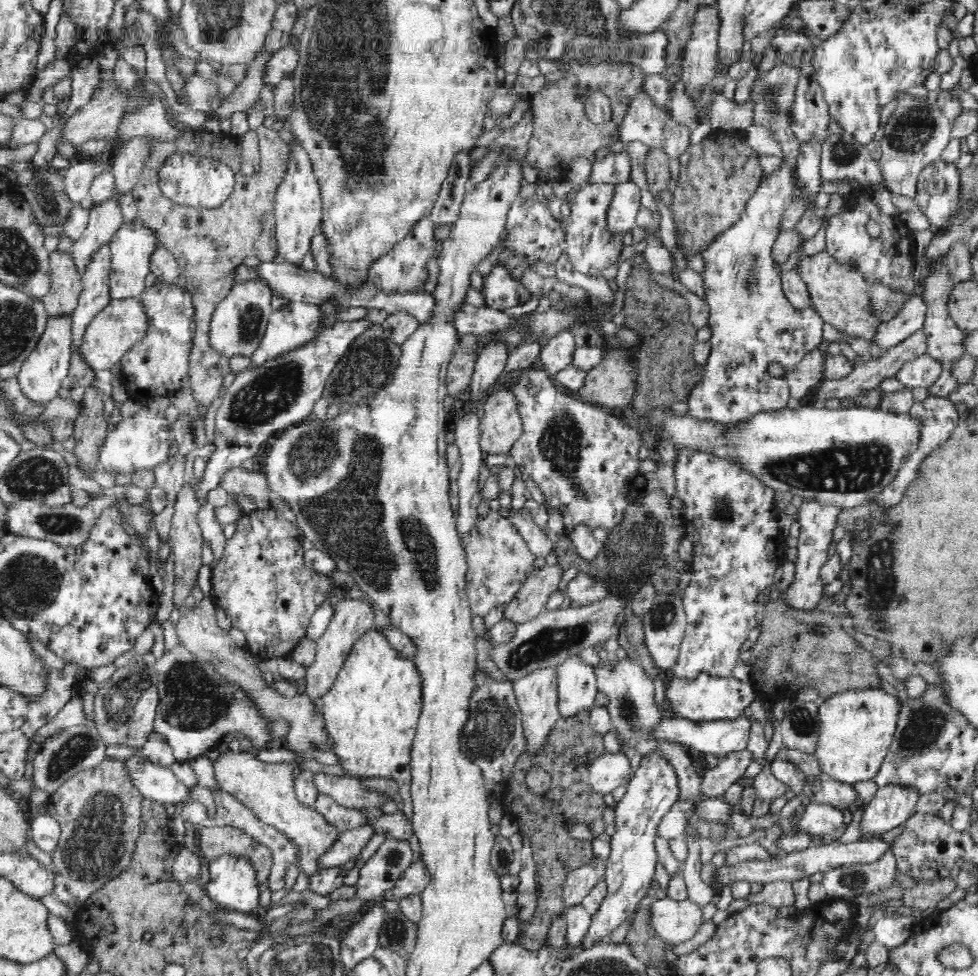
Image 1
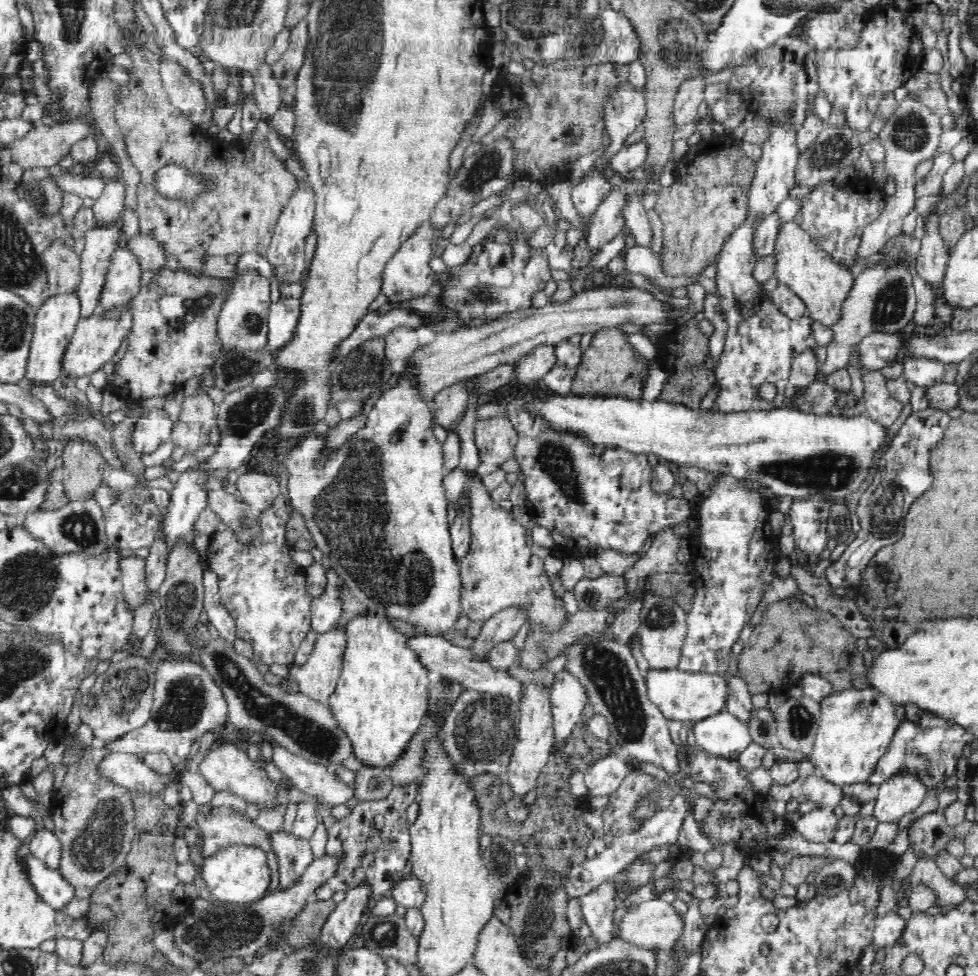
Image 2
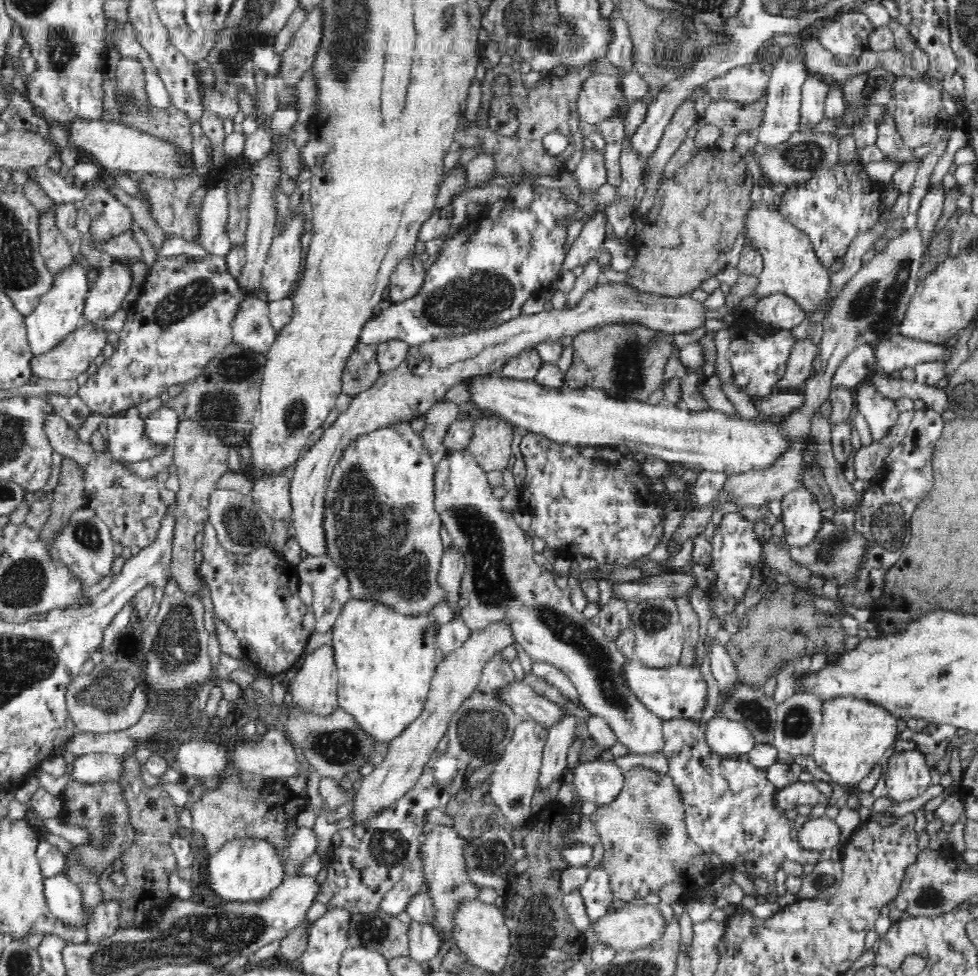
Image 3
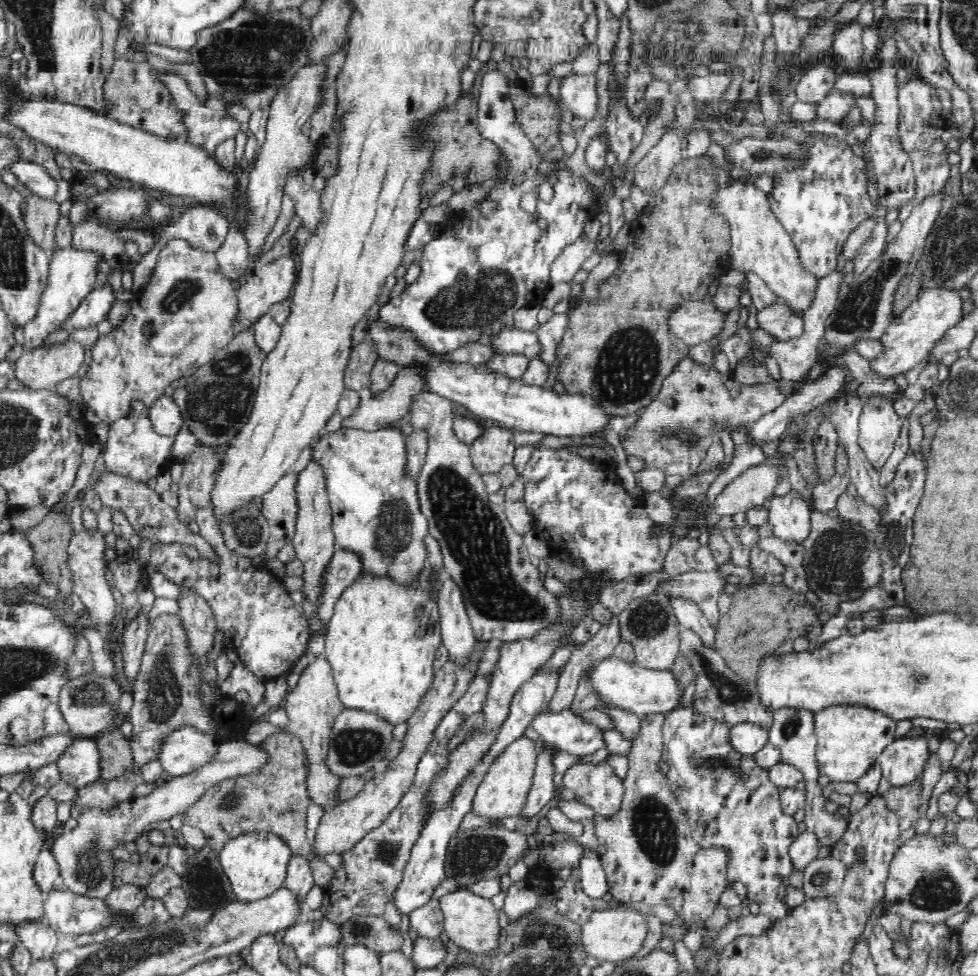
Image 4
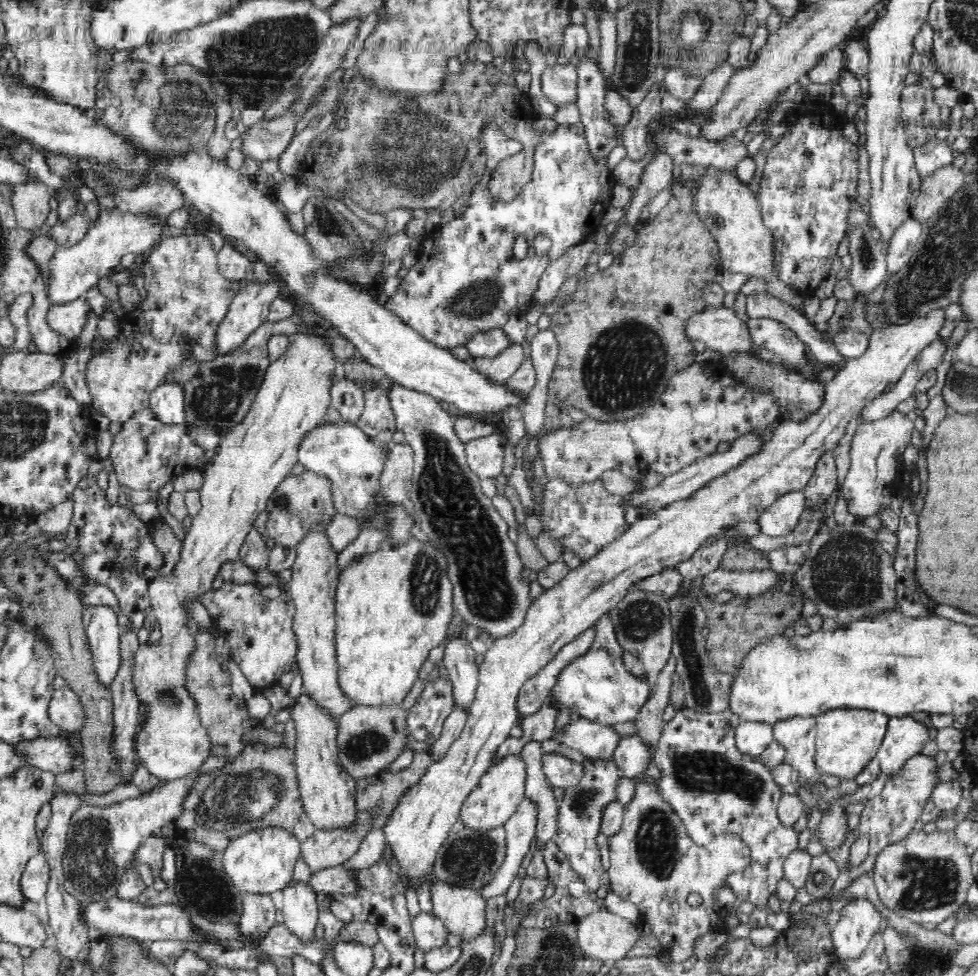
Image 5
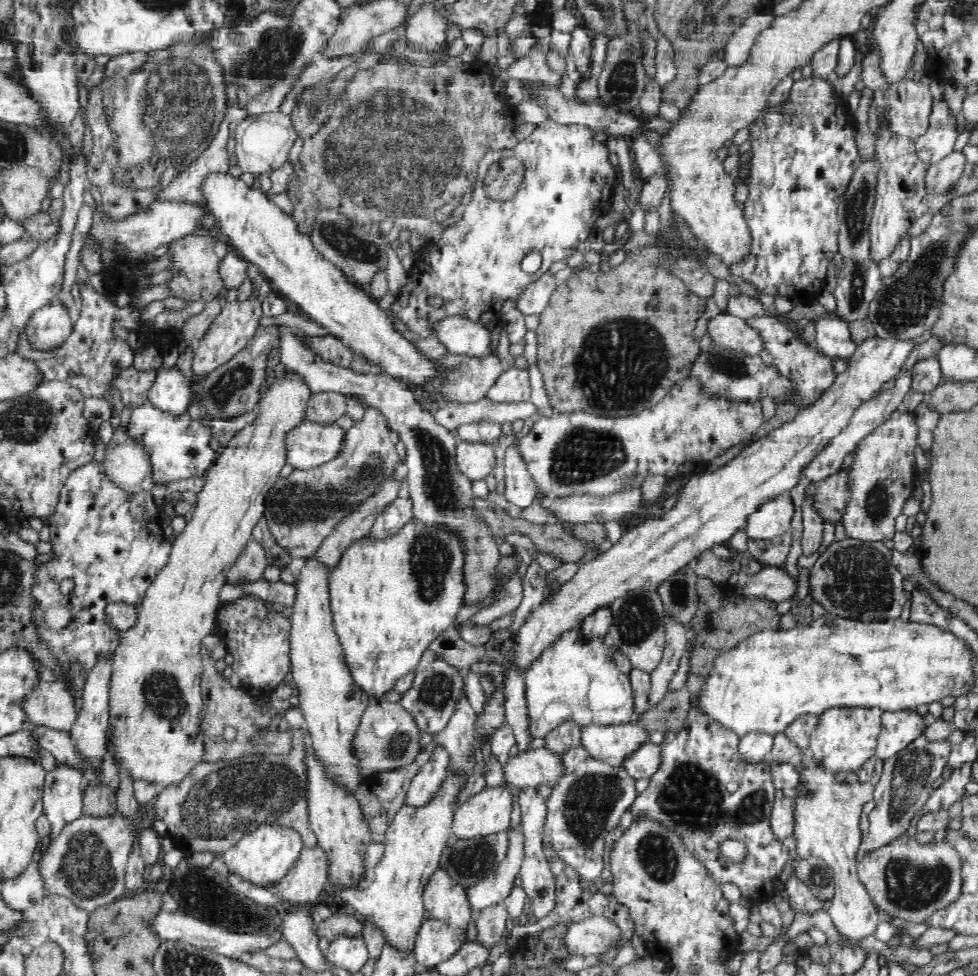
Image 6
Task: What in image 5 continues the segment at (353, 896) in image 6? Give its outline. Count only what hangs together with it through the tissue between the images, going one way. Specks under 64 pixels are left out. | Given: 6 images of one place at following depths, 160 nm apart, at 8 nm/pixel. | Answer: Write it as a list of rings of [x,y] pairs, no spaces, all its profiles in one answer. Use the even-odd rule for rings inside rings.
[[[934,307],[929,311],[926,311],[923,315],[919,317],[912,317],[905,321],[905,323],[890,323],[880,327],[879,329],[876,328],[872,334],[869,335],[869,347],[868,351],[865,352],[863,356],[860,356],[856,359],[850,359],[849,362],[842,368],[838,369],[838,373],[835,375],[831,382],[828,382],[825,385],[825,398],[824,402],[822,402],[822,408],[819,409],[818,413],[812,413],[806,420],[798,423],[794,423],[789,418],[785,417],[784,419],[780,419],[778,424],[775,426],[773,431],[771,432],[770,436],[766,440],[766,444],[764,444],[764,450],[760,452],[760,454],[756,454],[756,456],[750,456],[750,458],[746,458],[742,464],[739,464],[736,468],[730,470],[728,474],[724,474],[724,476],[720,475],[720,478],[716,478],[713,482],[710,482],[708,486],[700,491],[697,491],[694,496],[688,498],[684,501],[674,502],[669,504],[667,507],[664,507],[660,510],[655,512],[651,512],[649,514],[642,514],[639,516],[638,520],[631,524],[621,537],[618,537],[614,544],[610,544],[610,546],[606,546],[605,549],[602,549],[600,553],[596,554],[596,557],[592,558],[592,560],[586,561],[582,563],[579,567],[568,571],[568,574],[557,582],[552,588],[544,590],[536,600],[534,600],[534,604],[530,606],[530,610],[528,610],[528,614],[526,614],[526,622],[524,622],[523,626],[510,637],[502,638],[498,640],[494,640],[492,646],[484,653],[484,660],[483,663],[479,665],[479,678],[477,684],[477,692],[475,694],[475,699],[471,702],[468,720],[466,721],[464,730],[462,734],[448,747],[448,750],[443,754],[440,760],[434,760],[433,763],[428,766],[427,771],[420,777],[420,780],[412,787],[401,799],[399,805],[393,811],[393,814],[390,816],[386,826],[383,828],[384,835],[386,841],[391,843],[393,849],[393,856],[397,859],[398,865],[401,872],[401,876],[403,876],[403,880],[409,879],[406,884],[413,884],[413,887],[416,890],[416,883],[424,874],[430,874],[430,870],[435,870],[435,858],[436,854],[442,846],[442,842],[448,838],[448,834],[450,834],[452,826],[457,822],[459,818],[460,811],[462,810],[462,805],[464,804],[465,798],[471,793],[471,790],[474,790],[474,787],[480,782],[482,776],[487,771],[487,769],[492,765],[492,760],[498,752],[498,746],[504,742],[508,736],[510,736],[510,730],[512,730],[512,726],[515,725],[515,721],[517,720],[517,698],[522,688],[522,685],[533,676],[538,674],[538,671],[544,668],[551,660],[554,660],[556,654],[558,654],[559,650],[566,646],[569,642],[572,642],[581,633],[584,633],[586,630],[589,630],[593,624],[597,621],[597,618],[600,618],[602,614],[610,612],[617,604],[622,600],[622,597],[634,586],[635,582],[638,579],[644,578],[646,575],[651,575],[656,571],[661,571],[664,567],[672,567],[677,566],[678,562],[681,560],[687,559],[691,556],[691,554],[704,543],[706,538],[713,536],[715,539],[720,537],[724,531],[728,528],[734,527],[738,522],[756,522],[760,518],[760,514],[765,512],[765,510],[780,496],[784,494],[788,494],[790,492],[794,492],[796,490],[802,491],[810,481],[810,477],[816,468],[818,459],[820,455],[827,450],[834,450],[838,445],[838,440],[845,434],[848,424],[850,423],[852,418],[855,418],[862,410],[866,407],[866,403],[869,400],[877,398],[885,393],[885,389],[890,385],[895,385],[900,381],[900,378],[904,375],[904,372],[908,369],[908,366],[918,357],[918,354],[921,354],[921,351],[933,344],[938,336],[940,336],[940,330],[942,330],[942,326],[944,326],[944,322],[946,322],[946,310],[944,307]],[[342,865],[310,873],[312,876],[309,883],[317,894],[352,894],[358,890],[352,878],[352,870],[347,870]]]

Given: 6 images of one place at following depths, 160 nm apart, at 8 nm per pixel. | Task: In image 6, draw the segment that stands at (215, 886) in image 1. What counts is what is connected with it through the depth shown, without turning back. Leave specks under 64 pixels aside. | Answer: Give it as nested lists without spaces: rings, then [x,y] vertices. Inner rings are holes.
[[[265,824],[259,825],[256,830],[239,839],[222,856],[230,875],[236,875],[256,887],[272,890],[294,867],[303,846],[302,838],[293,829]]]

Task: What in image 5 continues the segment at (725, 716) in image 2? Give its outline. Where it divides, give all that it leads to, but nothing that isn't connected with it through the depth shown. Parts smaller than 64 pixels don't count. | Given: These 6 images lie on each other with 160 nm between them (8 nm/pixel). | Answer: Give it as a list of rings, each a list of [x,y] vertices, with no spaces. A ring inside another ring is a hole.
[[[740,720],[733,729],[738,750],[753,757],[773,741],[773,725],[766,722]]]

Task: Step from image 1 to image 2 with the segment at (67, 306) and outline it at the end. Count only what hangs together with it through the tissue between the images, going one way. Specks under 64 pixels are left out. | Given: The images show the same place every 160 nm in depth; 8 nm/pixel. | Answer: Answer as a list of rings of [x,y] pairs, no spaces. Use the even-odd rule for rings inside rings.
[[[61,239],[45,249],[43,264],[47,272],[47,285],[51,296],[77,294],[81,280],[81,266],[78,254],[66,246]]]

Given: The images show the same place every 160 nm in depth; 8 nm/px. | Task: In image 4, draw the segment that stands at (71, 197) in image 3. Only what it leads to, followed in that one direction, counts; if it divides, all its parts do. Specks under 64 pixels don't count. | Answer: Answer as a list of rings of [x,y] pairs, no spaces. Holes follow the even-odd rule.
[[[18,161],[10,166],[10,172],[40,198],[54,200],[54,196],[58,194],[56,177],[50,175],[42,165],[34,164],[32,161]]]

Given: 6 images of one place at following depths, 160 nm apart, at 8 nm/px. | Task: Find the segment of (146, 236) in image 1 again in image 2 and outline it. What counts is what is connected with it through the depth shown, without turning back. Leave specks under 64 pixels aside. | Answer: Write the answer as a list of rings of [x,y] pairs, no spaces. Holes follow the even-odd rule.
[[[126,238],[120,241],[112,253],[106,282],[100,296],[100,306],[110,310],[130,302],[140,292],[143,270],[134,251],[125,244]]]

